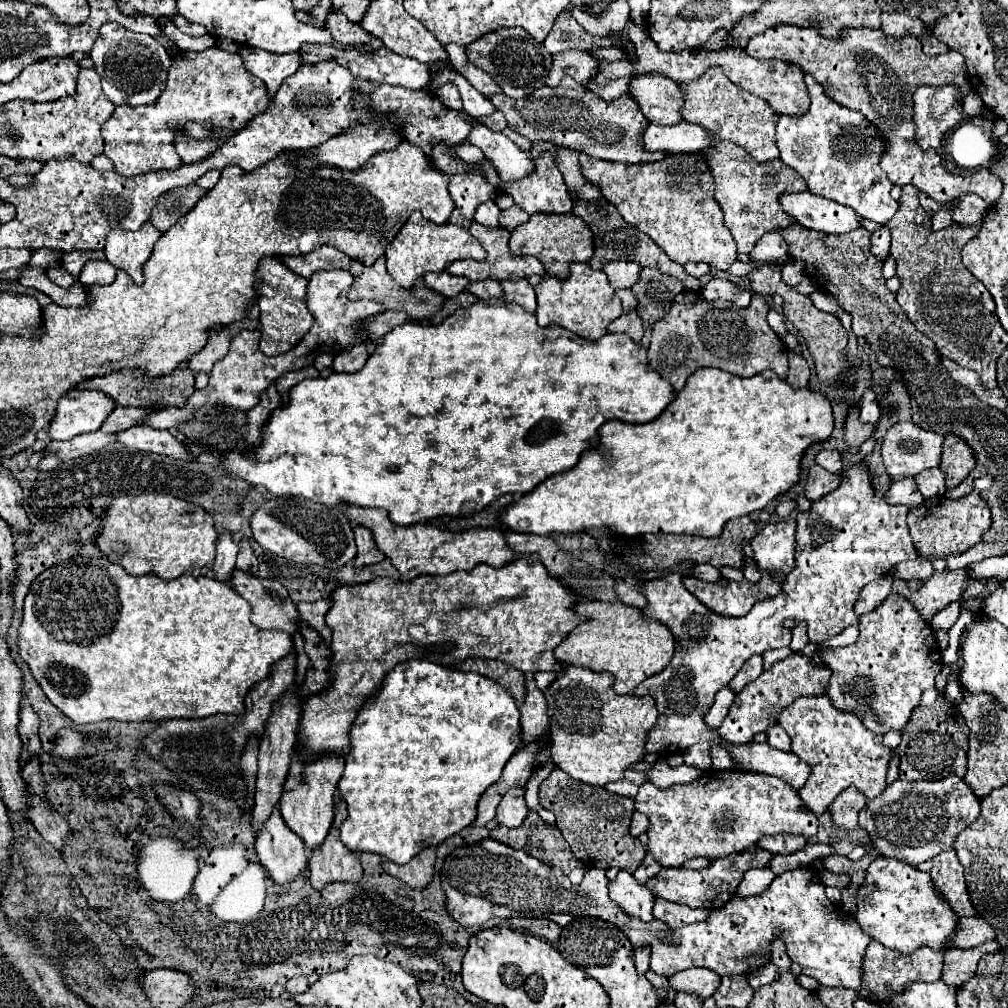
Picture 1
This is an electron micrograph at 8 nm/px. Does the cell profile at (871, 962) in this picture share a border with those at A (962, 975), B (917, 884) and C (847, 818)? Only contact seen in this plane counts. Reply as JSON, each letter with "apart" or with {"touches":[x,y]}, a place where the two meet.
{"A":{"touches":[941,965]},"B":{"touches":[905,953]},"C":"apart"}

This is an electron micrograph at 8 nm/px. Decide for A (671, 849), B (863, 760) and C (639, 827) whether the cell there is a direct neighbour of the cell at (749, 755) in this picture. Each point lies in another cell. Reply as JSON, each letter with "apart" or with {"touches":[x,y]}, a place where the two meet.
{"A":{"touches":[770,775]},"B":{"touches":[806,763]},"C":"apart"}

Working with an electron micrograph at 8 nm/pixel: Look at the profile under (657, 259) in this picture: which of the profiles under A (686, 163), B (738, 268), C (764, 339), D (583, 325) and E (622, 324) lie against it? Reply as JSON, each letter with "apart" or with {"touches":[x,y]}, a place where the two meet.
{"A":{"touches":[641,231]},"B":"apart","C":{"touches":[692,289]},"D":{"touches":[593,267]},"E":"apart"}

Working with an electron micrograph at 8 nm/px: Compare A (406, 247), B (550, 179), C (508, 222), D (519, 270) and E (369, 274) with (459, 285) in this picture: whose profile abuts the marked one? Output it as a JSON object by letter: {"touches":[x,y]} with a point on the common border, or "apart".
{"A":{"touches":[433,272]},"B":"apart","C":"apart","D":{"touches":[458,276]},"E":{"touches":[433,290]}}

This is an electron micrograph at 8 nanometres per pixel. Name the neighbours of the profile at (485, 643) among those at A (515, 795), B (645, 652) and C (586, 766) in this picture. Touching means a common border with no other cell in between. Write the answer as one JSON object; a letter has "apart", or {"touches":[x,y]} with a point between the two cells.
{"A":"apart","B":{"touches":[560,643]},"C":{"touches":[550,670]}}

